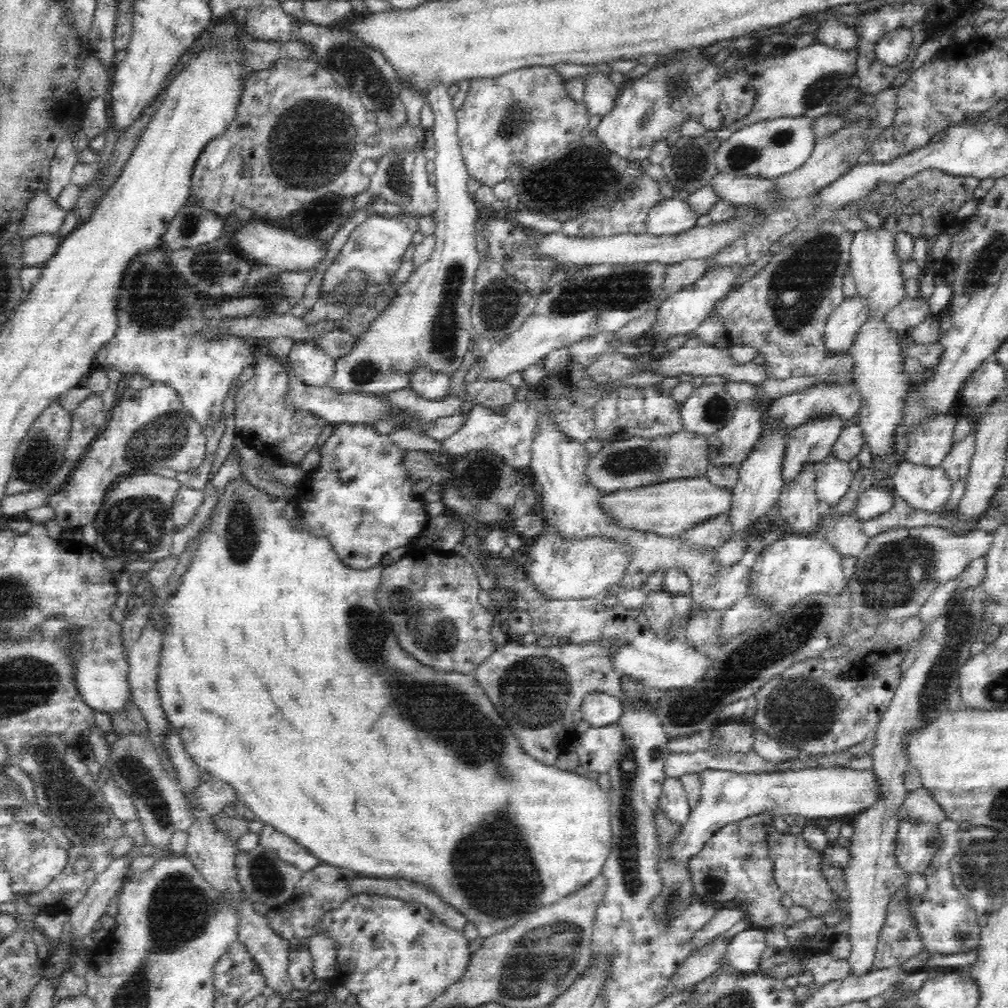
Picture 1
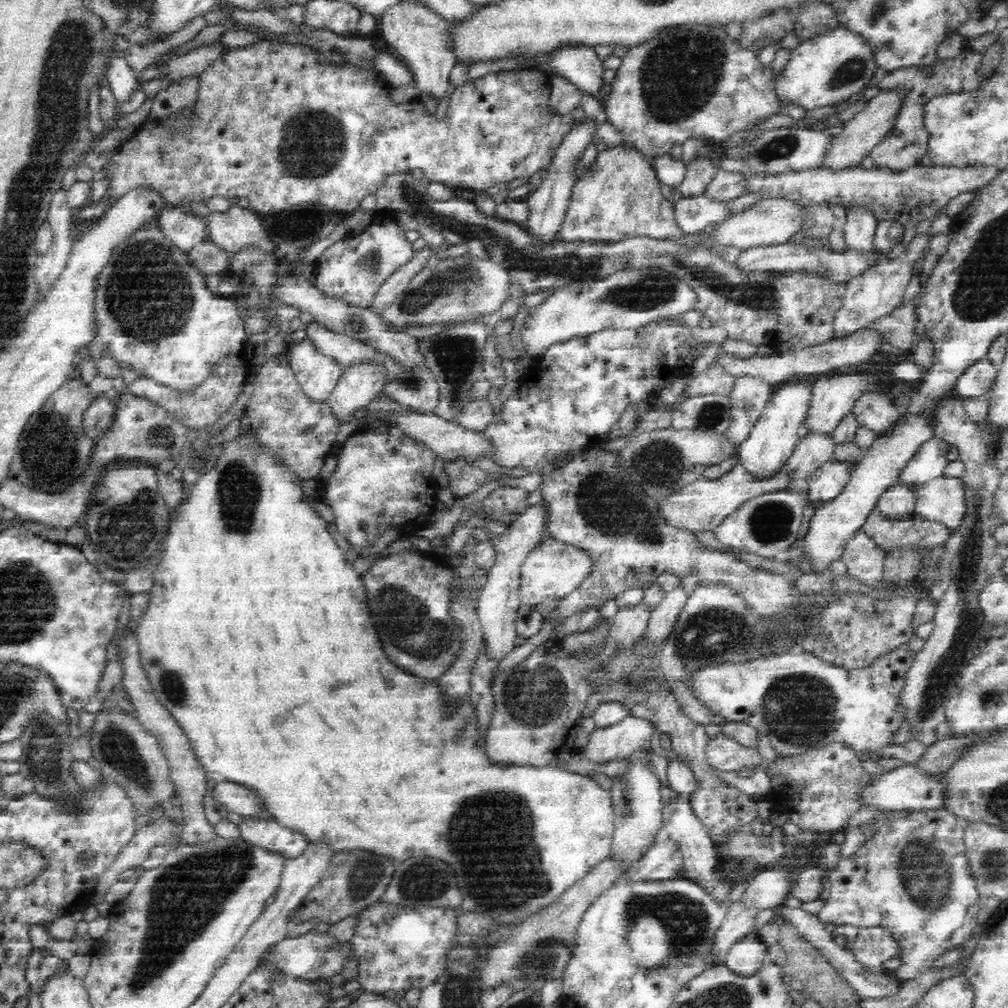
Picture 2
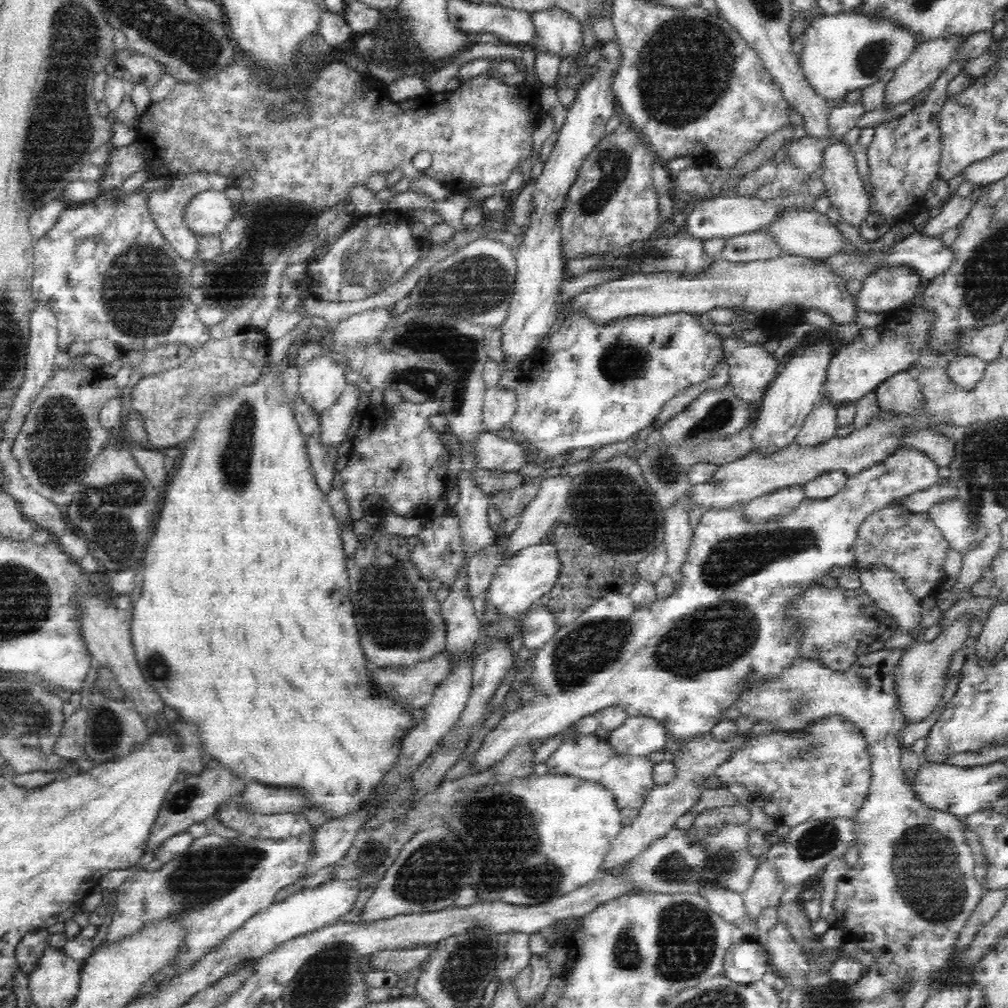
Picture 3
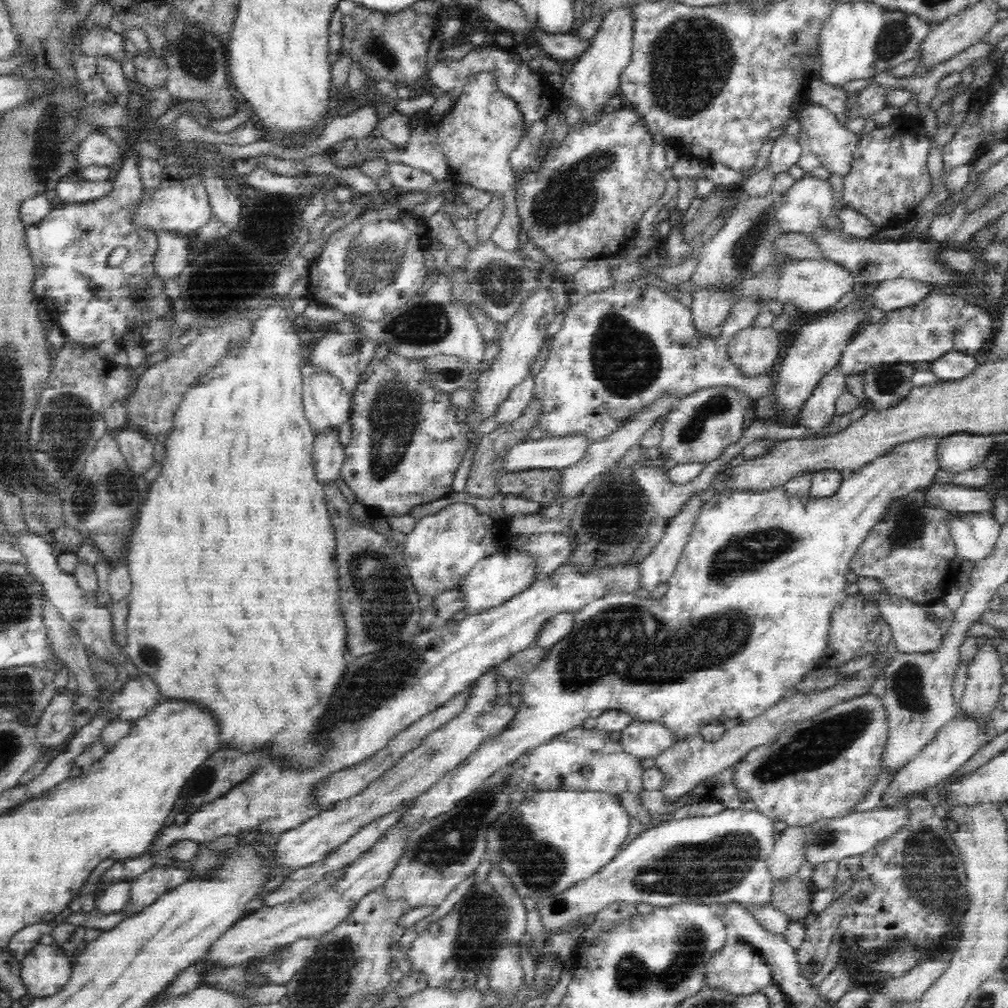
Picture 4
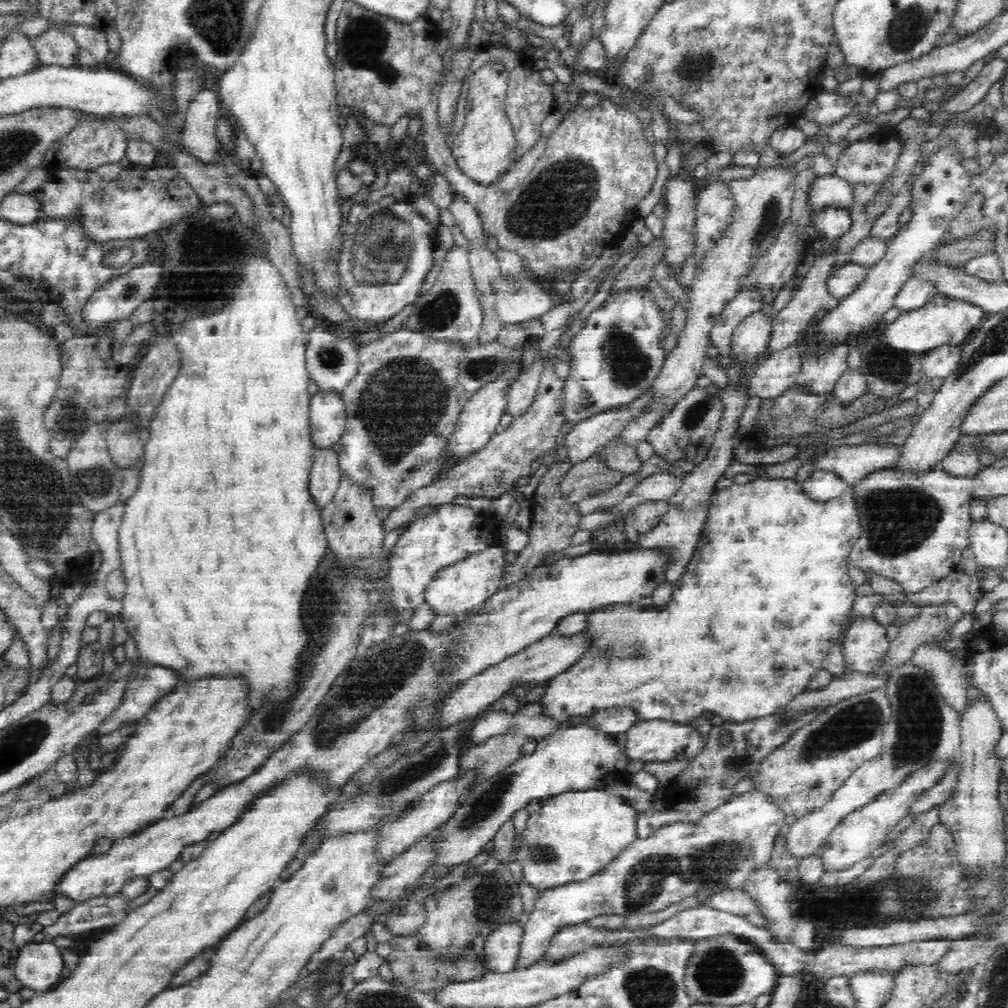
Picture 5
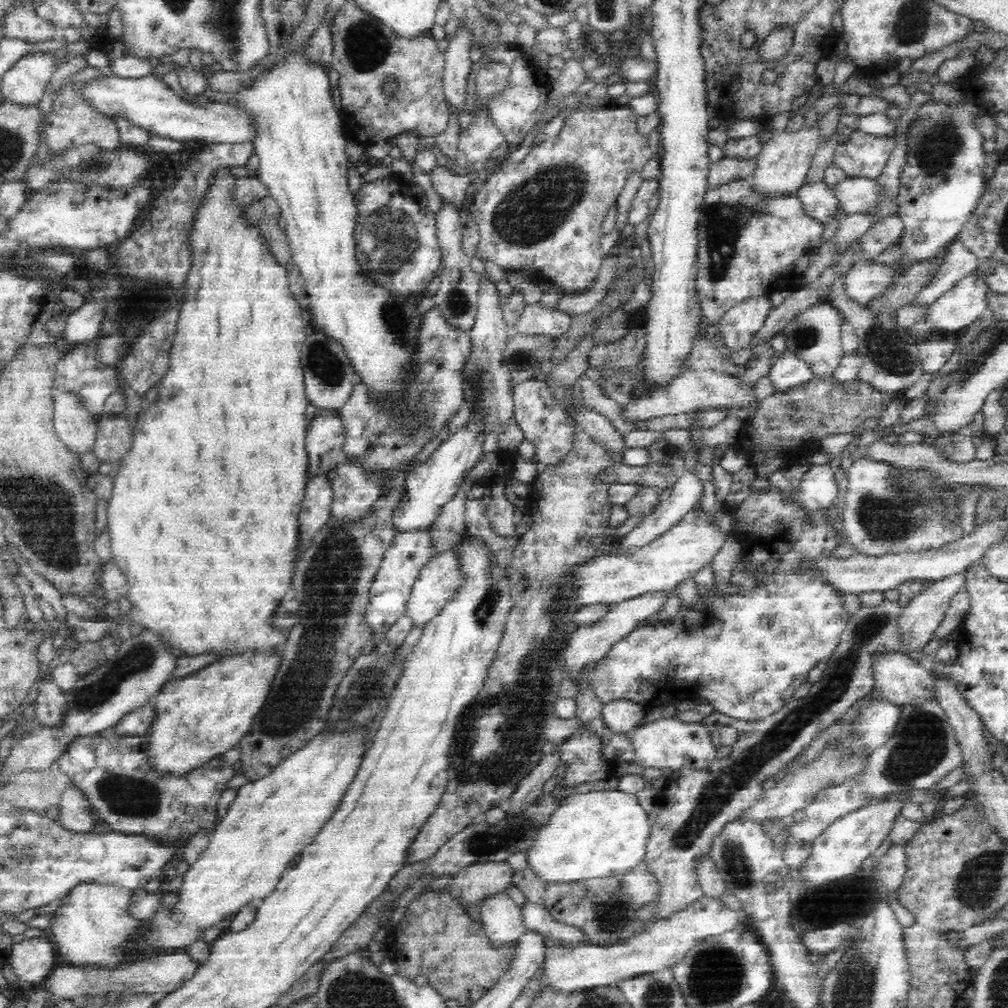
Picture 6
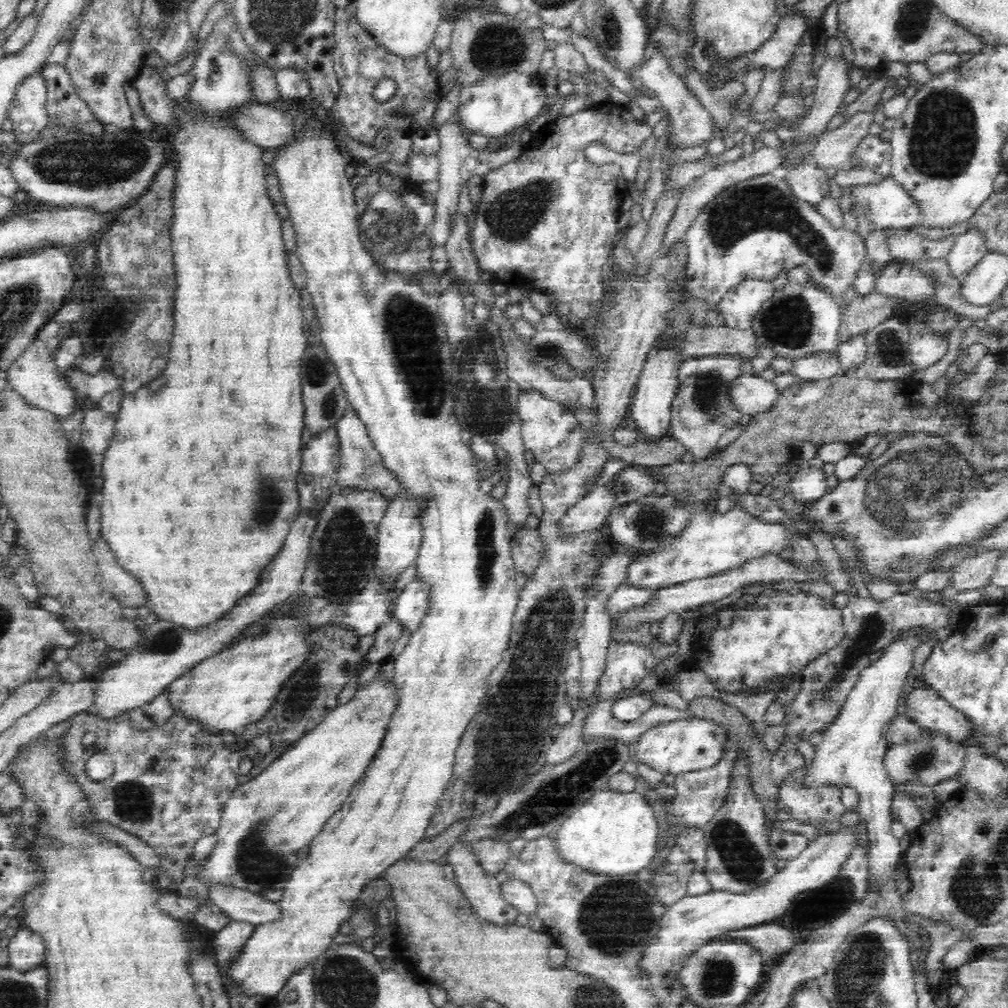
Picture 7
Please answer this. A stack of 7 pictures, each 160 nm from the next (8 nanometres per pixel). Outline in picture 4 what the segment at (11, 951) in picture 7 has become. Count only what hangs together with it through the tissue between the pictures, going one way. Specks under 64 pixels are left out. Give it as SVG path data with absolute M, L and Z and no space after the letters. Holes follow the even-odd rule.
M36 942L19 962L26 993L34 997L50 997L70 977L72 958L66 956L61 945Z

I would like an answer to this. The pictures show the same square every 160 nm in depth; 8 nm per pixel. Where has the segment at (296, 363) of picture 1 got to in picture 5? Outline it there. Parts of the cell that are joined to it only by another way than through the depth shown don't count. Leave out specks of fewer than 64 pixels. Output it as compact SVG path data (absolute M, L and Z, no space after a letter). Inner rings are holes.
M316 393L311 397L309 435L315 451L332 449L345 428L344 403L336 393Z

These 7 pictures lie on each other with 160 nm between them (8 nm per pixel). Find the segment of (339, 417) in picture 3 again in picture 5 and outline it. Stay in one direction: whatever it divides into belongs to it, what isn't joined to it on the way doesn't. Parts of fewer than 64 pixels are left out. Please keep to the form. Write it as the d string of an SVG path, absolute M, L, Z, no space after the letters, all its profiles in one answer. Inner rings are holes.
M332 449L315 451L308 478L308 491L319 517L333 502L339 486L341 470L337 454Z

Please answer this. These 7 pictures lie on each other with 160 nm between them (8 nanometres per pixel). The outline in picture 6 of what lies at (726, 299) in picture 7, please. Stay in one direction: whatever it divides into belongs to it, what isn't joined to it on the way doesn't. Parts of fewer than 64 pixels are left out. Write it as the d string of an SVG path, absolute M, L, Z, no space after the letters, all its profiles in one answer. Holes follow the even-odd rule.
M772 293L751 295L732 304L716 322L731 350L739 350L762 327L772 306Z

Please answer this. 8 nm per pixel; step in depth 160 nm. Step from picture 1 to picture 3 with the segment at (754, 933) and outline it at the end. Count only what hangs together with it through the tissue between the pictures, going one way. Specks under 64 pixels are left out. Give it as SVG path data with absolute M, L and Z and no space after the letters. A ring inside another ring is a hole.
M747 939L734 943L723 958L724 976L740 986L760 982L770 966L770 953Z

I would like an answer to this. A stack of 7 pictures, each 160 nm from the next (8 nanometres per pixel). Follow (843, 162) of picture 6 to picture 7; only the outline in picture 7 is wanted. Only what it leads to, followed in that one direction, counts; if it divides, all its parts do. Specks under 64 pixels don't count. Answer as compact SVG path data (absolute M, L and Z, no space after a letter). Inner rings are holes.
M867 134L859 142L853 157L855 161L861 160L862 165L859 166L882 172L891 170L891 145L886 136Z

